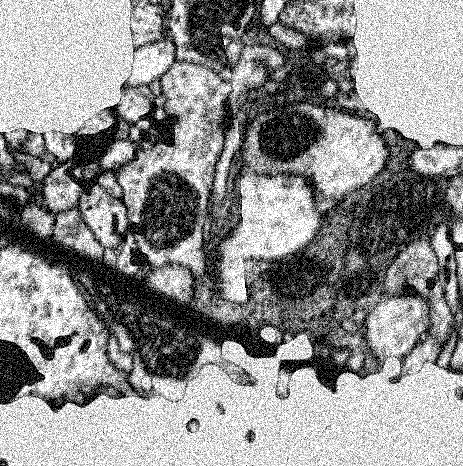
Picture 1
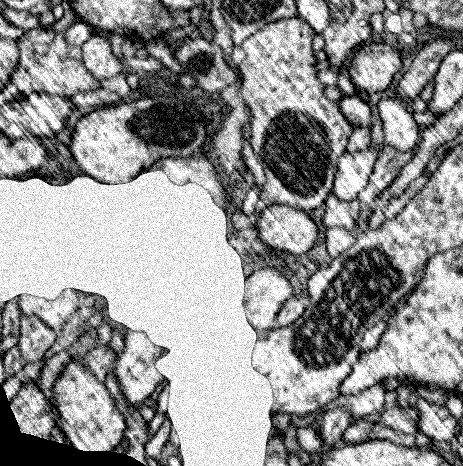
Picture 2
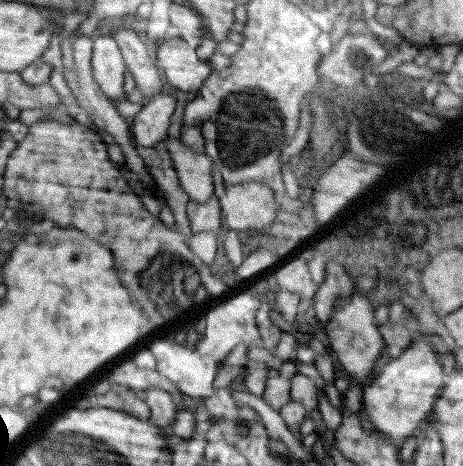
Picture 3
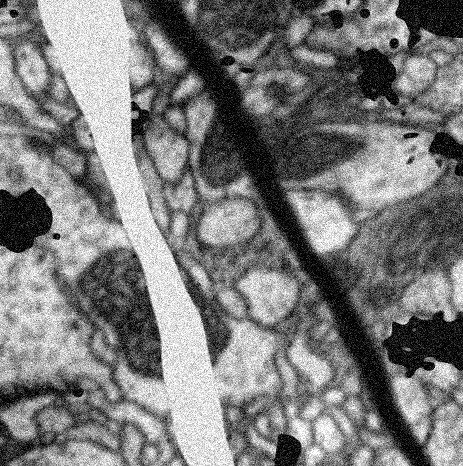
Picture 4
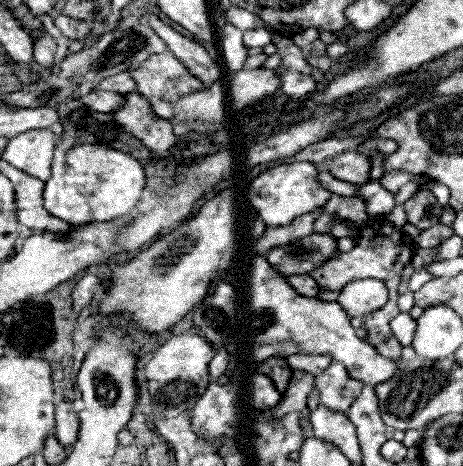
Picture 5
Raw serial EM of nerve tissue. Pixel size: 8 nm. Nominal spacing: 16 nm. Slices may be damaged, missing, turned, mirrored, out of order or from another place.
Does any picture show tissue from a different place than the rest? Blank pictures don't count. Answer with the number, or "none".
5

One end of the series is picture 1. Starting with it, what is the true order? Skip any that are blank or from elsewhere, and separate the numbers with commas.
1, 4, 3, 2

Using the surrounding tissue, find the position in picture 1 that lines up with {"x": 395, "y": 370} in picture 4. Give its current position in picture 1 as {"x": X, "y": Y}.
{"x": 374, "y": 367}

